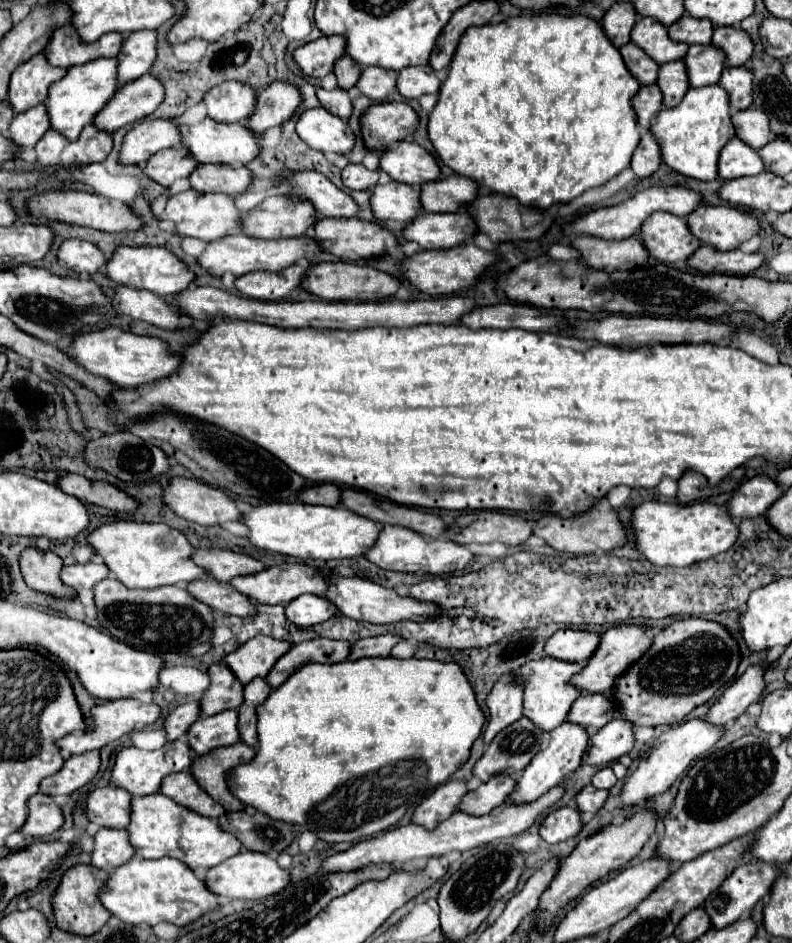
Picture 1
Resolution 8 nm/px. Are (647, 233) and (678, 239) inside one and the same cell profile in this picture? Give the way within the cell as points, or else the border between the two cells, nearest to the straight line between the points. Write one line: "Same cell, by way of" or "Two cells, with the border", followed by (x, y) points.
Same cell, by way of (667, 237)

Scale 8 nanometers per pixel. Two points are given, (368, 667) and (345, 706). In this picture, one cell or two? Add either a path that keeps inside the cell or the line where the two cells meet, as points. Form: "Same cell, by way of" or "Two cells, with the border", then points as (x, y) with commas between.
Same cell, by way of (353, 686)

